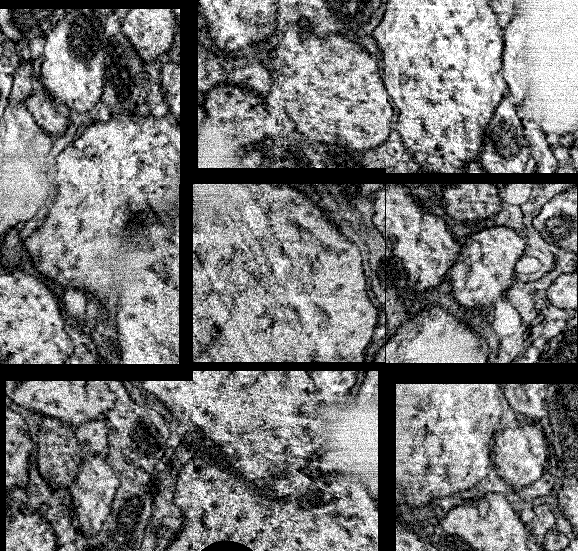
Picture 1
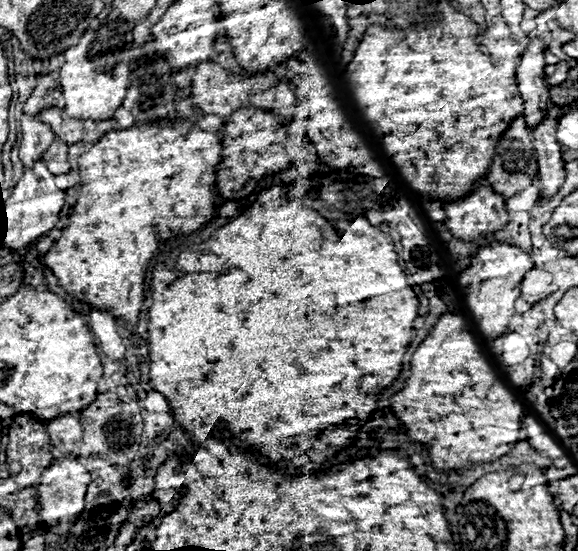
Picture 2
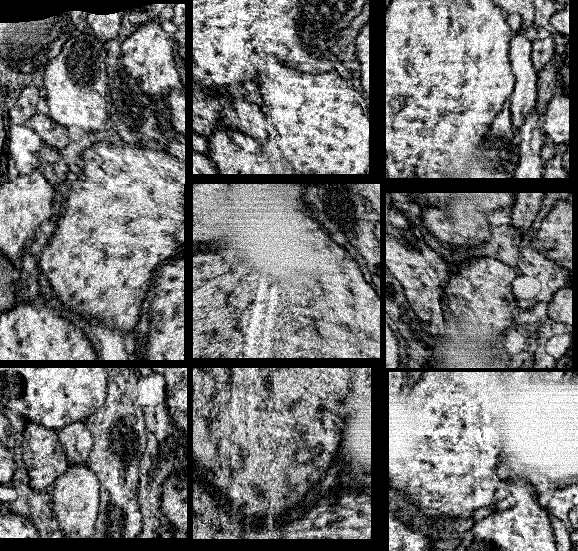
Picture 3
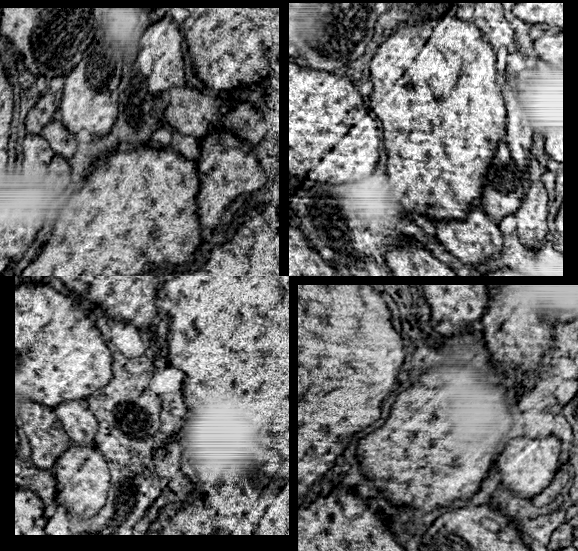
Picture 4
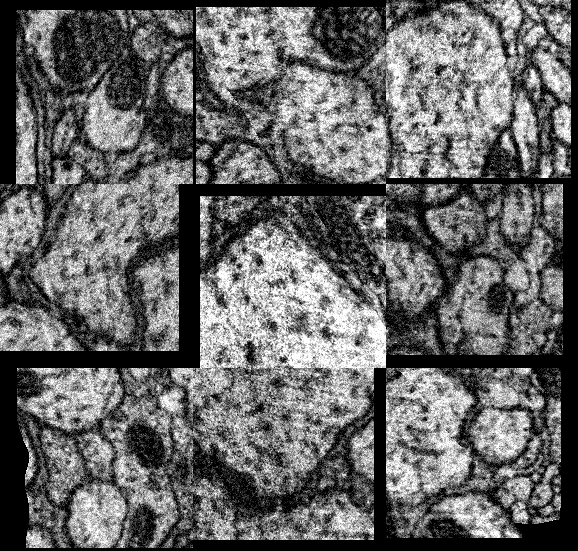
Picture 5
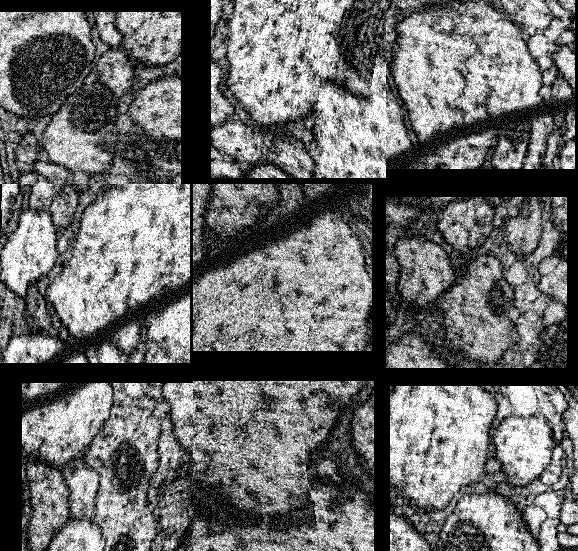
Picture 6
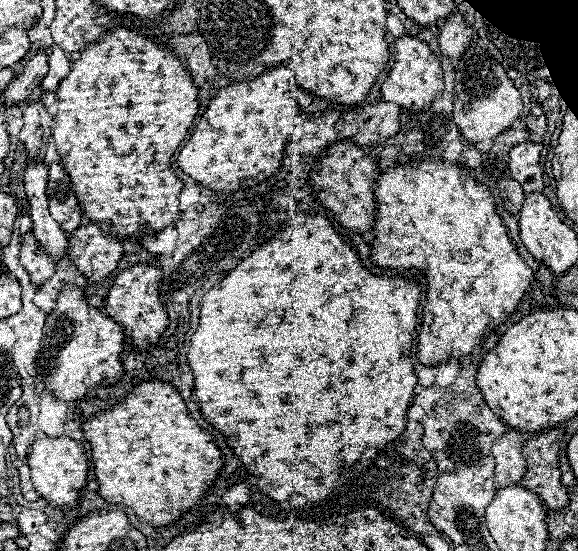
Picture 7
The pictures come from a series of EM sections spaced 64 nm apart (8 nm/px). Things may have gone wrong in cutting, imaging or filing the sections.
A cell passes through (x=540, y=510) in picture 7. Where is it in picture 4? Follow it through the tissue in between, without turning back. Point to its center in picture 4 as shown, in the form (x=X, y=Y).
(x=82, y=476)

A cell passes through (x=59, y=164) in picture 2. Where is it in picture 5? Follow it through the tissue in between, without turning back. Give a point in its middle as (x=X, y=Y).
(x=56, y=184)

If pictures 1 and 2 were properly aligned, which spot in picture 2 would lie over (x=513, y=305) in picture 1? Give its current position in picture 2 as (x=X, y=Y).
(x=522, y=329)

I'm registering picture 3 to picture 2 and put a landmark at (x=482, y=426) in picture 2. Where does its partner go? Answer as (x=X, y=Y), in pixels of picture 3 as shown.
(x=479, y=465)

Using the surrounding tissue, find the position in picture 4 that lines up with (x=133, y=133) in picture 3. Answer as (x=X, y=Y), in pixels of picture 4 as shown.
(x=132, y=126)

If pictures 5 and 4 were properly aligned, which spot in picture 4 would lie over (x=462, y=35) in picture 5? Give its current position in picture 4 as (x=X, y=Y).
(x=452, y=56)

